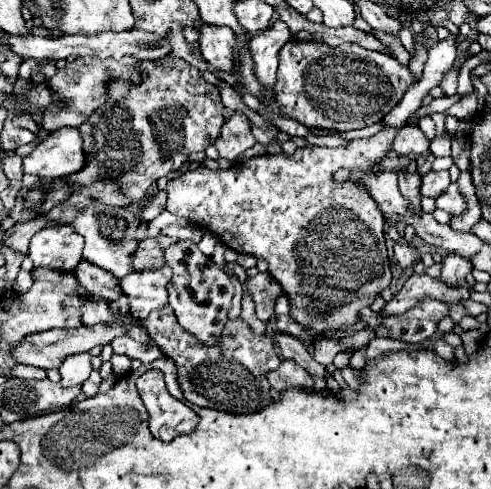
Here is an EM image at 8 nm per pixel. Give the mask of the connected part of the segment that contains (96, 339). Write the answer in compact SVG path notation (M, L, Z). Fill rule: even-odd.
M122 296L116 302L110 304L110 310L116 318L116 322L110 328L94 328L94 326L82 326L82 328L74 328L74 330L46 330L34 336L28 336L26 340L22 340L22 344L14 350L14 360L18 360L18 364L30 364L30 366L38 366L38 368L58 368L62 364L62 360L66 356L78 354L78 352L88 352L92 350L96 344L110 344L116 336L124 334L124 326L120 324L120 320L124 316L130 316L128 312L128 298Z

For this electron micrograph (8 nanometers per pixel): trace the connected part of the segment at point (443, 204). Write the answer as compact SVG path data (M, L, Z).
M450 184L450 186L446 188L446 192L442 192L440 196L436 196L434 200L436 200L436 208L446 210L446 212L450 212L450 214L460 214L460 212L466 210L466 204L462 202L456 184Z

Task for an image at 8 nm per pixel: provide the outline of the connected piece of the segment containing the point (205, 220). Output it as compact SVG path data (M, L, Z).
M384 128L370 138L350 140L344 148L306 146L298 148L292 156L284 152L262 154L228 170L212 172L210 168L194 166L168 182L166 210L210 230L238 254L250 254L256 260L268 262L268 274L282 286L290 300L292 320L304 326L316 340L340 340L336 332L360 322L360 310L370 306L388 288L392 272L384 244L384 216L378 212L378 204L358 180L350 178L344 184L336 184L334 174L338 170L378 172L376 164L392 150L396 132L398 128Z

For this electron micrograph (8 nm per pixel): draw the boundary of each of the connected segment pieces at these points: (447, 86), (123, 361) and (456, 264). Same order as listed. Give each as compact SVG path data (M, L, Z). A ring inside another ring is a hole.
M450 68L444 74L444 80L442 80L440 88L444 90L444 94L454 94L456 92L456 84L458 84L458 68Z
M112 356L110 362L112 362L112 370L118 376L124 376L128 372L128 368L130 368L130 358L126 358L126 356Z
M450 254L442 262L442 280L450 286L454 286L458 280L462 280L464 274L470 274L470 272L472 272L472 262L458 254Z

